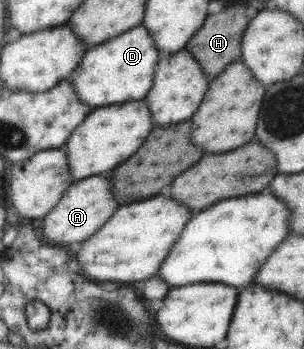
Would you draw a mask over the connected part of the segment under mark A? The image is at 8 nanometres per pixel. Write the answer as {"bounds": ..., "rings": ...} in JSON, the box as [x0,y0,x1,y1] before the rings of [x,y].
{"bounds":[38,174,119,244],"rings":[[[95,174],[83,180],[75,180],[63,193],[61,200],[39,220],[38,230],[44,240],[51,244],[81,244],[93,236],[113,216],[119,206],[113,190],[111,190],[110,175]]]}

